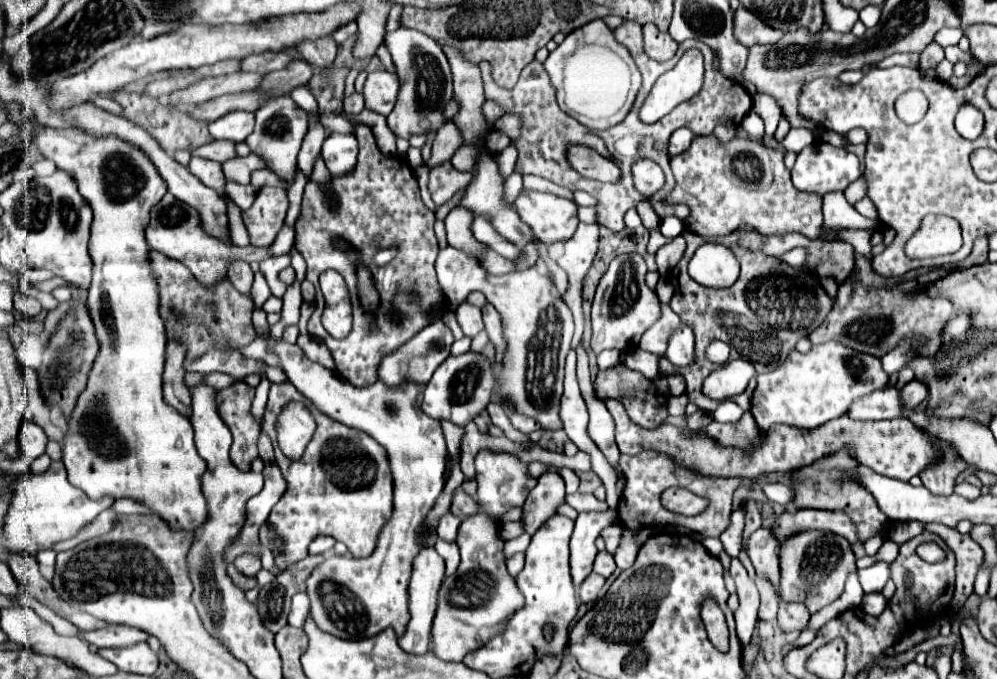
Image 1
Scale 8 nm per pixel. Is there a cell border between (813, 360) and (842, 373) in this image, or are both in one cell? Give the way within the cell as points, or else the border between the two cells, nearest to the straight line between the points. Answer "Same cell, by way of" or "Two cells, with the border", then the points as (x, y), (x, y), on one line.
Same cell, by way of (828, 362)

